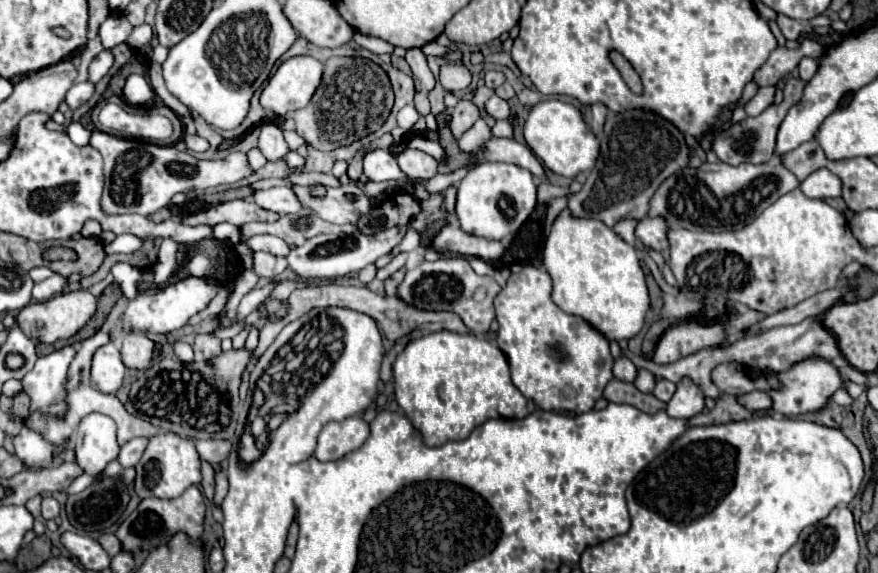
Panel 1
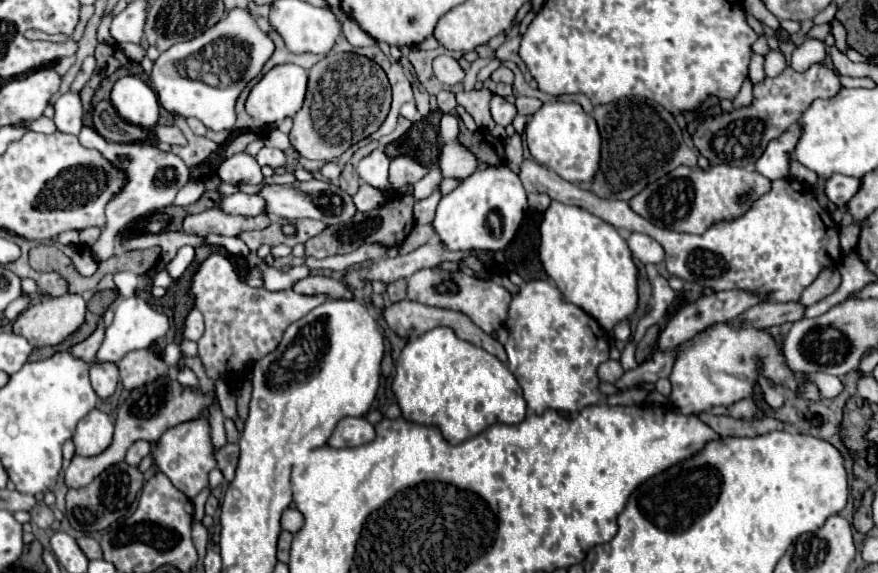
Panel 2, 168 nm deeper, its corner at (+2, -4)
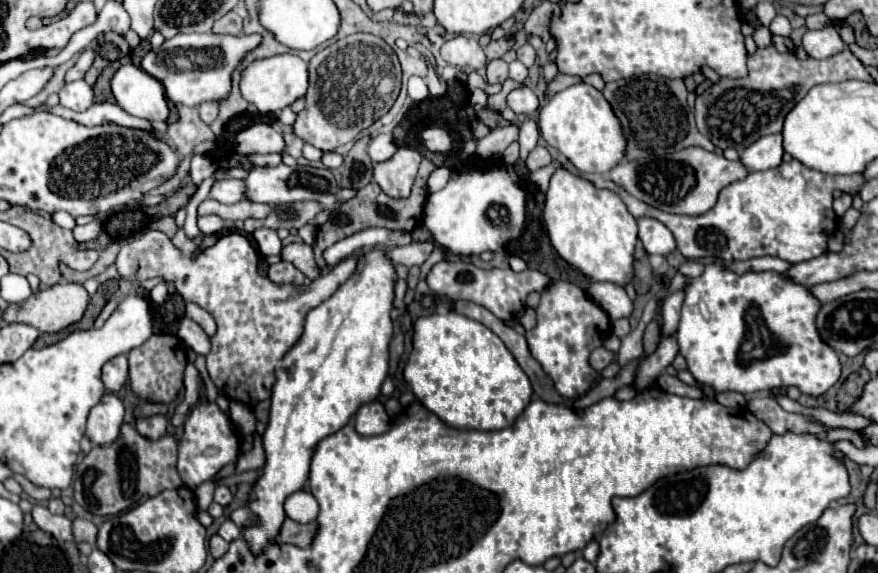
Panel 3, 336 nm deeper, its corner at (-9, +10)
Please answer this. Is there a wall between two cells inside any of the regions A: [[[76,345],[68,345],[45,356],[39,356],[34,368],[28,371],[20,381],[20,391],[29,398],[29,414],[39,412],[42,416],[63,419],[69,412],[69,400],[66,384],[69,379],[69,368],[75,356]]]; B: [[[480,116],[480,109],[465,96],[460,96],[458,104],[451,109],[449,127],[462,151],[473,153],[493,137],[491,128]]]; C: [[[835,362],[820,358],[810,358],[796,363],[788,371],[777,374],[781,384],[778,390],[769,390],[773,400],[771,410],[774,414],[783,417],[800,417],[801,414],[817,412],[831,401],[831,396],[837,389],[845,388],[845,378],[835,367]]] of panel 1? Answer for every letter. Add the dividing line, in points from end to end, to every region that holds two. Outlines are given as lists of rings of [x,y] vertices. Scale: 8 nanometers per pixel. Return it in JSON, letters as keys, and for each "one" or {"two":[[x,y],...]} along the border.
{"A":"one","B":{"two":[[480,118],[460,136],[459,140]]},"C":"one"}

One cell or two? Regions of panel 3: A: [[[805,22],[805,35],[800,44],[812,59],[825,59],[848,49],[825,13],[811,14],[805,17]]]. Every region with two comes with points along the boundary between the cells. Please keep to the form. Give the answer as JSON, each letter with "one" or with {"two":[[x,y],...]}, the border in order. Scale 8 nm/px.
{"A":{"two":[[833,23],[817,29],[805,29]]}}

